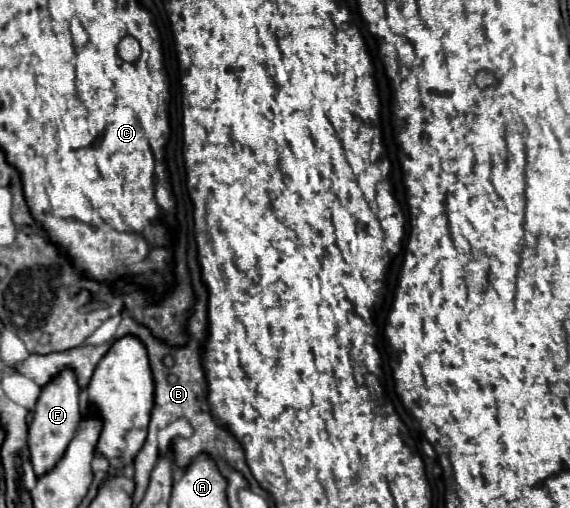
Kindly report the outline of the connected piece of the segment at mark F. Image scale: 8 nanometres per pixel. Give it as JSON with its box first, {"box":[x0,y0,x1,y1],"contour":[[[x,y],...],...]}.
{"box":[28,367,82,475],"contour":[[[70,367],[62,369],[58,375],[54,375],[48,381],[48,385],[42,387],[42,393],[36,401],[36,407],[32,411],[32,421],[28,427],[30,461],[32,461],[36,475],[44,475],[46,471],[50,471],[56,465],[56,461],[64,455],[68,443],[72,441],[72,437],[78,429],[78,421],[82,417],[78,395],[80,395],[80,385],[78,385],[74,369],[70,369]]]}

